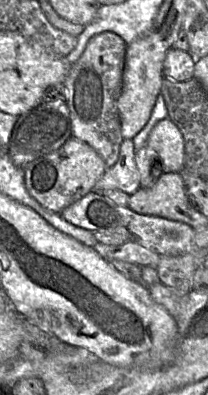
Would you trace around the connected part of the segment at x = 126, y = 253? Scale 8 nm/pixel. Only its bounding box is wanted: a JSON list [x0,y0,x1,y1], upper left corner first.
[93,241,161,266]

